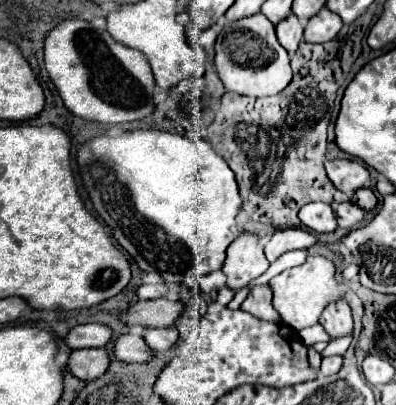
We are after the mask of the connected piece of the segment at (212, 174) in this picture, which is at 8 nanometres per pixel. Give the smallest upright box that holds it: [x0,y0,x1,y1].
[77,130,241,284]

